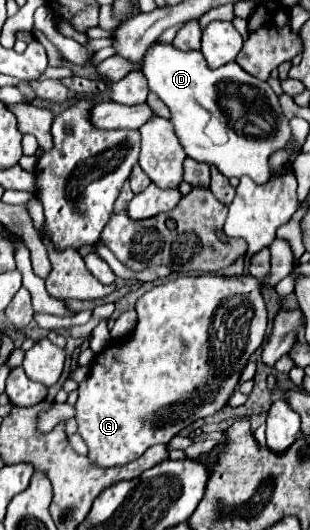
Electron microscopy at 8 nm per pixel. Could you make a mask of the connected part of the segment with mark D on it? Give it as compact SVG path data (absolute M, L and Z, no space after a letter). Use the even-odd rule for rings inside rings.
M154 41L152 45L148 45L142 71L148 79L150 91L158 95L170 109L170 123L174 125L174 133L180 139L188 157L208 165L216 165L226 177L248 175L256 183L264 183L270 177L268 157L276 149L286 147L286 143L290 141L290 129L288 119L282 115L278 95L270 89L266 81L248 75L244 69L240 69L236 61L226 63L218 69L210 69L202 51L182 51L174 47L174 43L162 41Z

